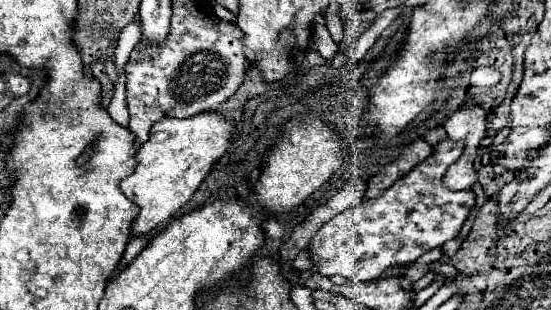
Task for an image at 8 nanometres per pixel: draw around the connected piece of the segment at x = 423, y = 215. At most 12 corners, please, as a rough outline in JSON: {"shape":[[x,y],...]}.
{"shape":[[435,145],[383,197],[309,243],[315,271],[369,281],[455,239],[475,205]]}

